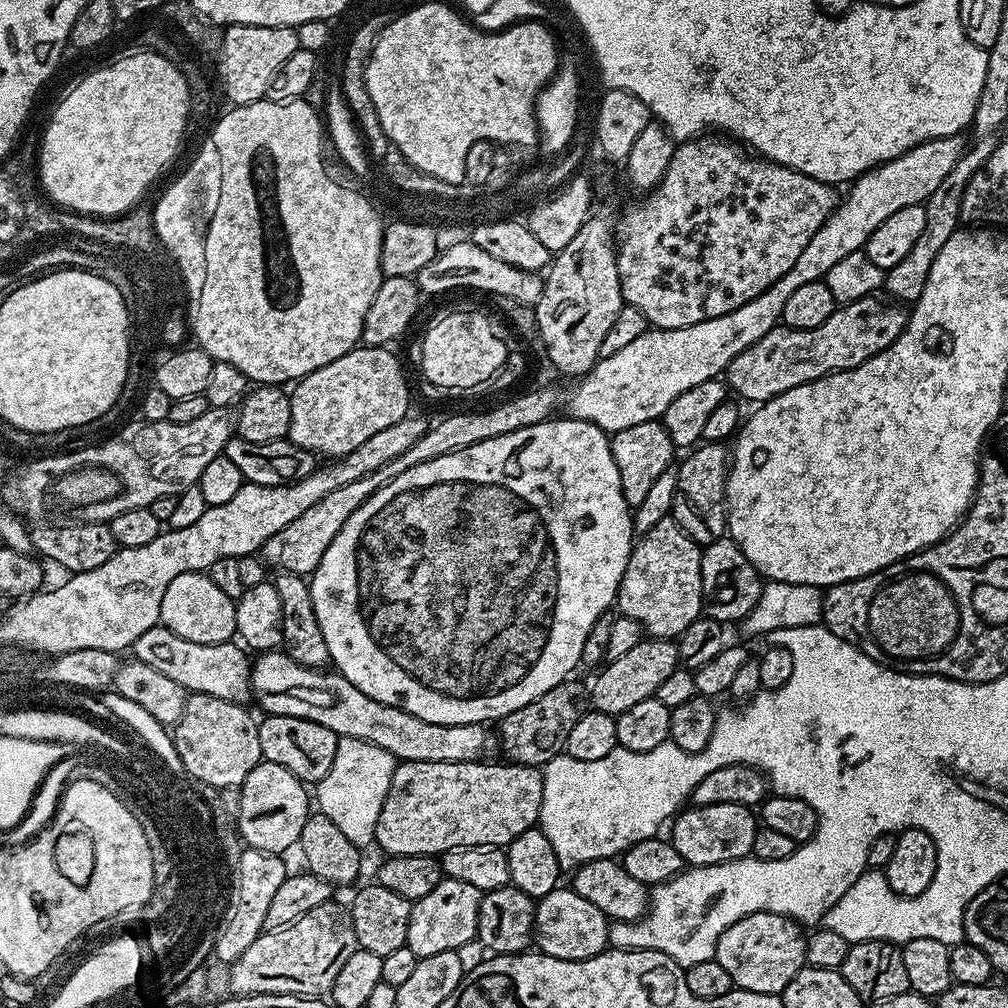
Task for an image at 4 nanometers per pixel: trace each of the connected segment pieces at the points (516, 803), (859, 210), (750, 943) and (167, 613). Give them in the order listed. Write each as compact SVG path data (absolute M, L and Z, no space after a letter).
M409 760L397 763L394 778L390 782L390 790L386 794L386 802L382 806L382 814L378 814L375 843L380 844L384 854L388 856L436 856L449 852L452 848L469 848L470 846L507 846L511 840L518 838L526 830L537 827L542 806L542 790L544 789L544 774L539 767L530 764L488 764L479 760L466 762L410 762Z
M963 135L939 136L913 148L907 148L901 156L896 156L893 160L888 160L886 163L878 165L877 168L872 168L869 172L863 172L851 181L850 187L847 189L847 191L849 190L848 197L845 200L843 197L837 203L836 209L826 218L826 222L817 230L814 238L810 238L810 242L806 242L802 254L798 254L798 262L794 262L794 266L790 266L790 270L786 270L786 274L782 274L782 278L778 278L778 282L774 282L774 286L762 290L762 294L758 294L758 298L746 302L746 306L738 306L738 310L730 310L726 314L715 316L706 322L698 322L694 326L686 326L678 330L652 328L644 332L642 338L630 342L622 350L617 350L610 358L600 358L577 383L580 385L573 390L572 397L569 400L567 397L567 415L573 420L590 422L609 434L618 430L626 430L626 426L638 426L638 422L660 420L664 415L666 406L670 406L670 402L674 402L674 398L678 398L678 394L686 394L686 390L699 388L715 381L712 379L719 372L721 375L727 369L729 362L738 358L738 354L742 354L742 350L754 346L754 342L758 342L758 338L770 334L770 330L781 323L780 315L786 306L786 298L790 298L790 294L794 294L794 290L806 286L806 282L823 280L824 275L835 264L842 262L842 258L861 251L865 242L870 238L870 234L874 234L874 230L878 226L882 226L882 222L886 222L886 218L890 218L890 214L898 214L898 210L902 210L906 206L924 204L930 198L930 194L934 194L934 190L938 190L938 186L942 186L946 174L950 174L950 170L954 170L958 158L962 158L962 154L966 150L966 140L964 144L964 139Z
M755 912L734 922L734 926L720 935L714 958L726 969L726 974L730 974L735 987L758 994L780 996L790 978L794 978L794 974L805 967L805 939L805 929L789 916Z
M204 572L178 574L170 586L166 586L166 595L162 598L160 624L169 628L174 635L180 635L190 642L212 644L226 643L236 636L236 605Z

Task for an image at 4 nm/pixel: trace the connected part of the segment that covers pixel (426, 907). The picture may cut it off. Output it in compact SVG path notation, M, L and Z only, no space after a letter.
M447 878L440 880L438 886L426 894L426 898L413 903L410 930L406 930L406 947L414 950L418 957L464 950L468 943L476 940L481 895L478 886L470 886L470 882Z

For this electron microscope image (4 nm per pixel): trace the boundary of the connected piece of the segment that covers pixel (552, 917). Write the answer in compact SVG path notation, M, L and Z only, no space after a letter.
M557 886L553 892L536 900L536 931L534 944L545 956L563 960L585 960L594 958L609 947L607 916L582 898L582 894L568 886Z

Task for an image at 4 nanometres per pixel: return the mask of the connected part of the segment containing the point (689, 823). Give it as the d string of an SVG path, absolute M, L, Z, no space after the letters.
M746 804L688 806L671 821L670 839L674 850L682 854L685 865L725 864L731 860L743 860L751 853L757 827L757 817Z

